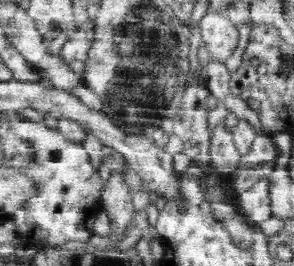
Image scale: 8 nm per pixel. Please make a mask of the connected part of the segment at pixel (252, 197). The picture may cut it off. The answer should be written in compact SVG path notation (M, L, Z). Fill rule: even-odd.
M267 180L259 181L253 189L240 193L241 209L248 224L257 227L260 222L270 219L270 200Z

